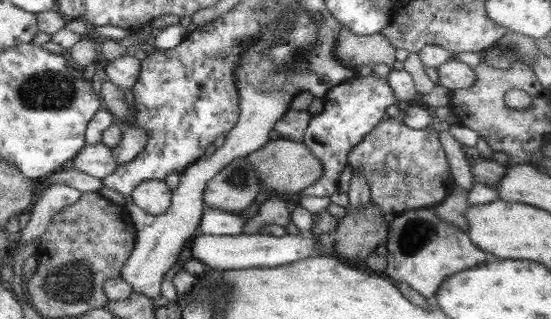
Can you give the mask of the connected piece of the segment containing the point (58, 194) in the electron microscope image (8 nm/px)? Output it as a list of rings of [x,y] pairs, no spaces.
[[[60,180],[58,184],[46,186],[38,195],[30,212],[30,219],[26,227],[20,232],[20,247],[38,239],[45,232],[53,215],[62,207],[76,203],[81,192]]]

